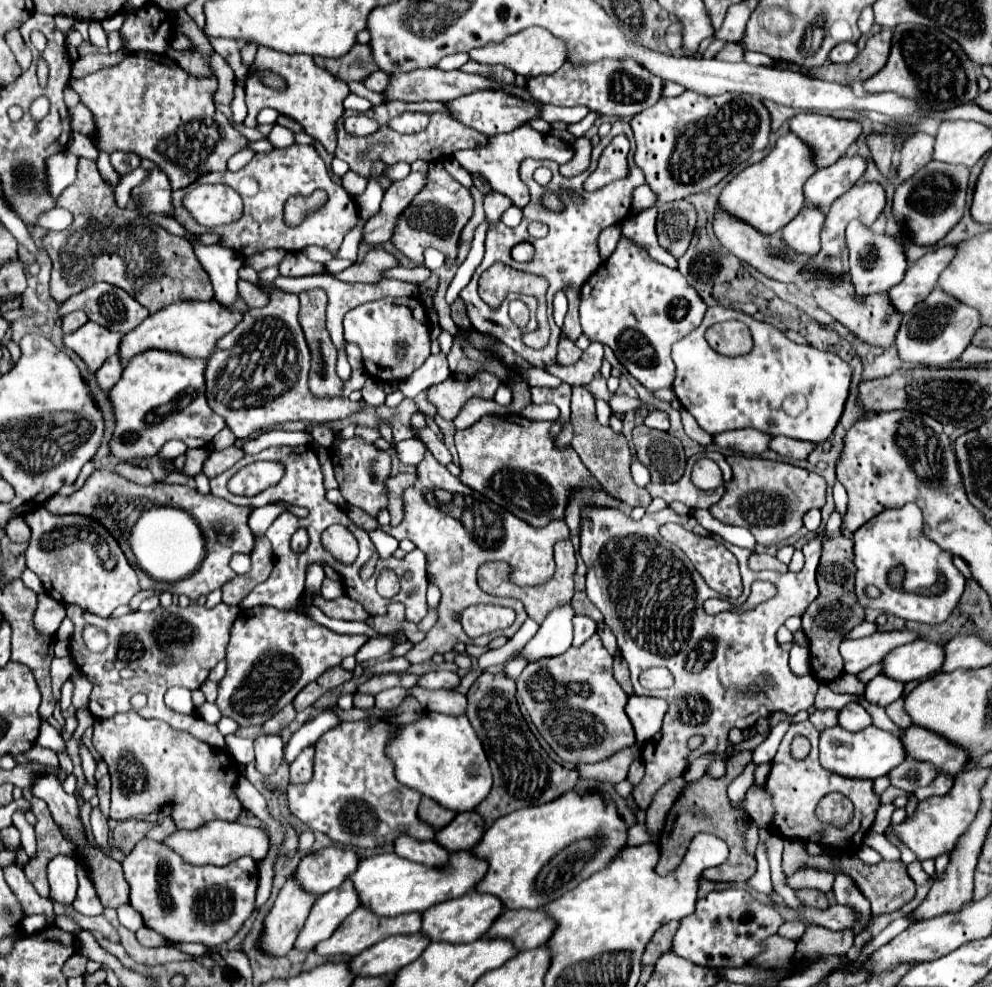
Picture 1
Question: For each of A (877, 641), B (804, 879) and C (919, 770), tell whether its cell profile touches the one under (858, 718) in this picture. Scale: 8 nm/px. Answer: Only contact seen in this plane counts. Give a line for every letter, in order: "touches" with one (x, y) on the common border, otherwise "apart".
A: apart
B: apart
C: apart

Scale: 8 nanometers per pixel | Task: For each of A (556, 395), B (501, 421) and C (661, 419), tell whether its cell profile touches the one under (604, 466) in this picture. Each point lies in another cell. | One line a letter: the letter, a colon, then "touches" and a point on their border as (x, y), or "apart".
A: touches (569, 403)
B: touches (586, 466)
C: apart

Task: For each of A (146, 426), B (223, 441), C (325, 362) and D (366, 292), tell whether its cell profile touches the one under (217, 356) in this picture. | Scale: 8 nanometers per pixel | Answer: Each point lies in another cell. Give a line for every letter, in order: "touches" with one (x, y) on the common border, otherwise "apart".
A: touches (206, 397)
B: touches (231, 431)
C: touches (309, 357)
D: touches (283, 289)

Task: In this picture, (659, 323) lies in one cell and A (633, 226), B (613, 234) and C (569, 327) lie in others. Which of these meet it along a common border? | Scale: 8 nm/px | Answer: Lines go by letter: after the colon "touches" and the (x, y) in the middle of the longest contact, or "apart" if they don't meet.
A: touches (648, 253)
B: touches (614, 249)
C: touches (579, 312)

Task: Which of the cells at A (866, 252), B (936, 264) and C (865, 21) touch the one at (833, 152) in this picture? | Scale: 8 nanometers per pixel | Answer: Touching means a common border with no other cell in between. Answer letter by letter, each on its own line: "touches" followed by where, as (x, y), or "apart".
A: apart
B: apart
C: apart

